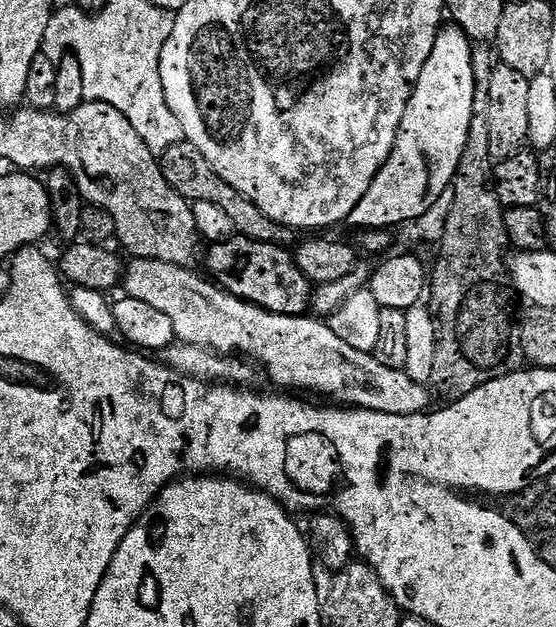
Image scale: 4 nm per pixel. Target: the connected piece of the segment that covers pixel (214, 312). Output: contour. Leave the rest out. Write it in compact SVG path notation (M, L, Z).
M133 258L123 274L123 294L162 311L170 319L175 338L181 344L204 347L223 356L239 355L256 362L280 387L306 387L336 396L343 406L382 414L418 414L431 406L432 395L425 386L416 384L405 370L385 367L372 353L352 349L325 320L312 315L286 316L269 312L226 293L194 272L191 268L158 260Z

